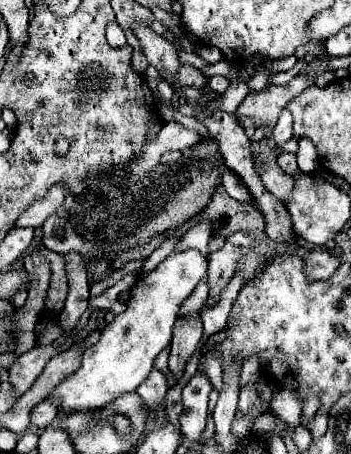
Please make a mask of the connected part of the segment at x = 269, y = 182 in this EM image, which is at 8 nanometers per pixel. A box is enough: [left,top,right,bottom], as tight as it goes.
[255,143,295,201]

